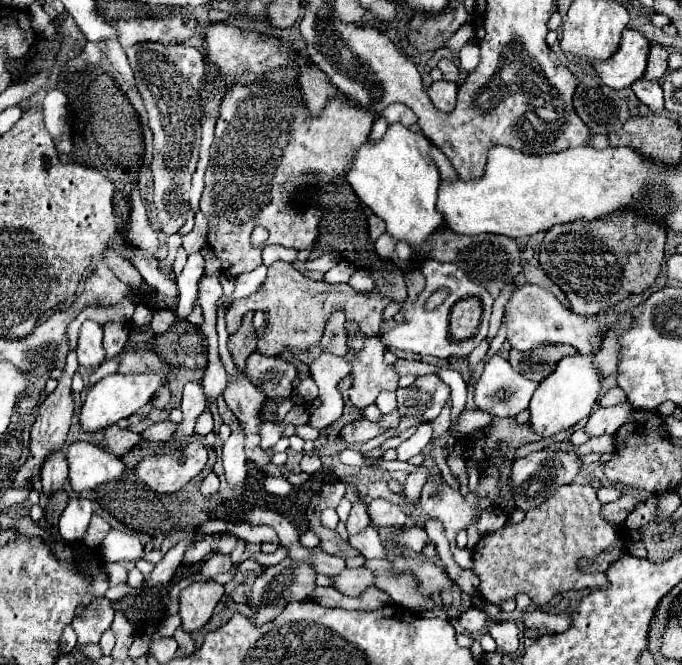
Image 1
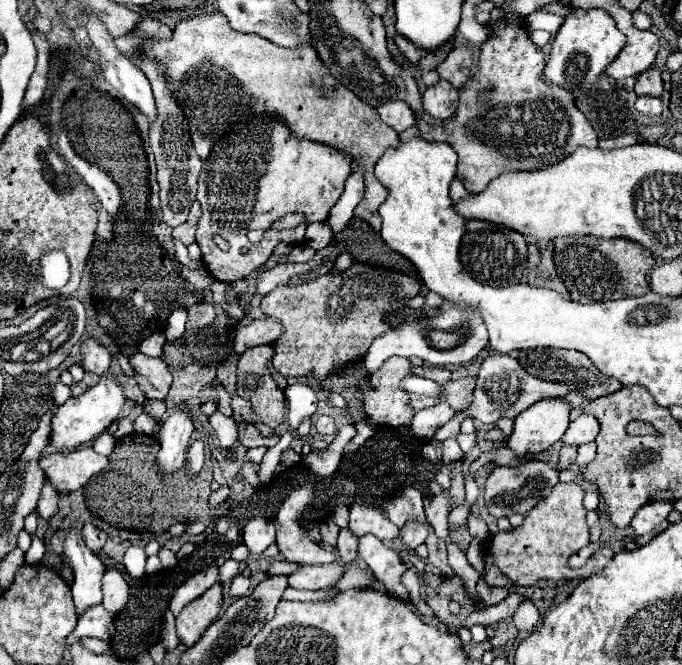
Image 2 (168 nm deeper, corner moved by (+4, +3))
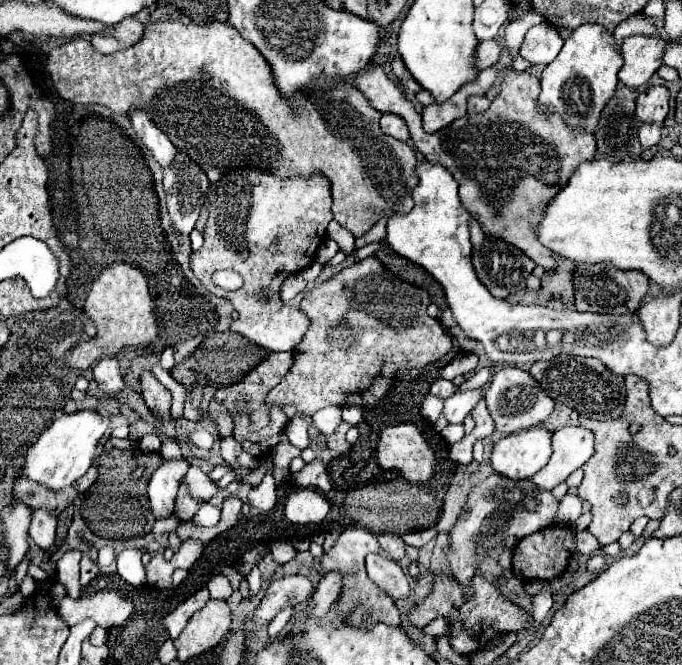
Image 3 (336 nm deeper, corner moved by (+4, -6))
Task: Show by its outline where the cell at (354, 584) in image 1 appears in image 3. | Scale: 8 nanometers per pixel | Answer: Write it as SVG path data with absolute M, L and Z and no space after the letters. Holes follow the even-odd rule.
M286 575L278 581L274 581L268 587L266 597L262 599L260 607L254 613L252 633L256 633L256 635L262 633L282 607L298 605L298 603L310 599L312 593L314 593L314 585L304 575Z

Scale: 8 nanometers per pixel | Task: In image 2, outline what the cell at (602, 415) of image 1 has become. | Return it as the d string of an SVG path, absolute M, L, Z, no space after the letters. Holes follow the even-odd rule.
M580 414L576 420L570 422L568 430L564 432L564 436L560 438L562 446L582 446L588 442L594 442L598 436L598 420L590 414Z

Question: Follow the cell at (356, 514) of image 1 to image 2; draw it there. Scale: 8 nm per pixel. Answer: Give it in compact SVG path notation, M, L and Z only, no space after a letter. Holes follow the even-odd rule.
M342 528L340 536L338 536L336 550L338 550L338 560L340 562L352 564L358 556L358 538L354 538L354 534L348 528Z

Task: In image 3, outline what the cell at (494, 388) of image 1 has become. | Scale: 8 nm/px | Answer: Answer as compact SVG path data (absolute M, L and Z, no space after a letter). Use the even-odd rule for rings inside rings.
M518 367L496 369L488 383L484 399L486 399L488 411L494 419L496 431L506 433L506 435L540 425L554 411L554 401L542 391L542 387L538 387L538 383L530 377L530 373L526 373Z

